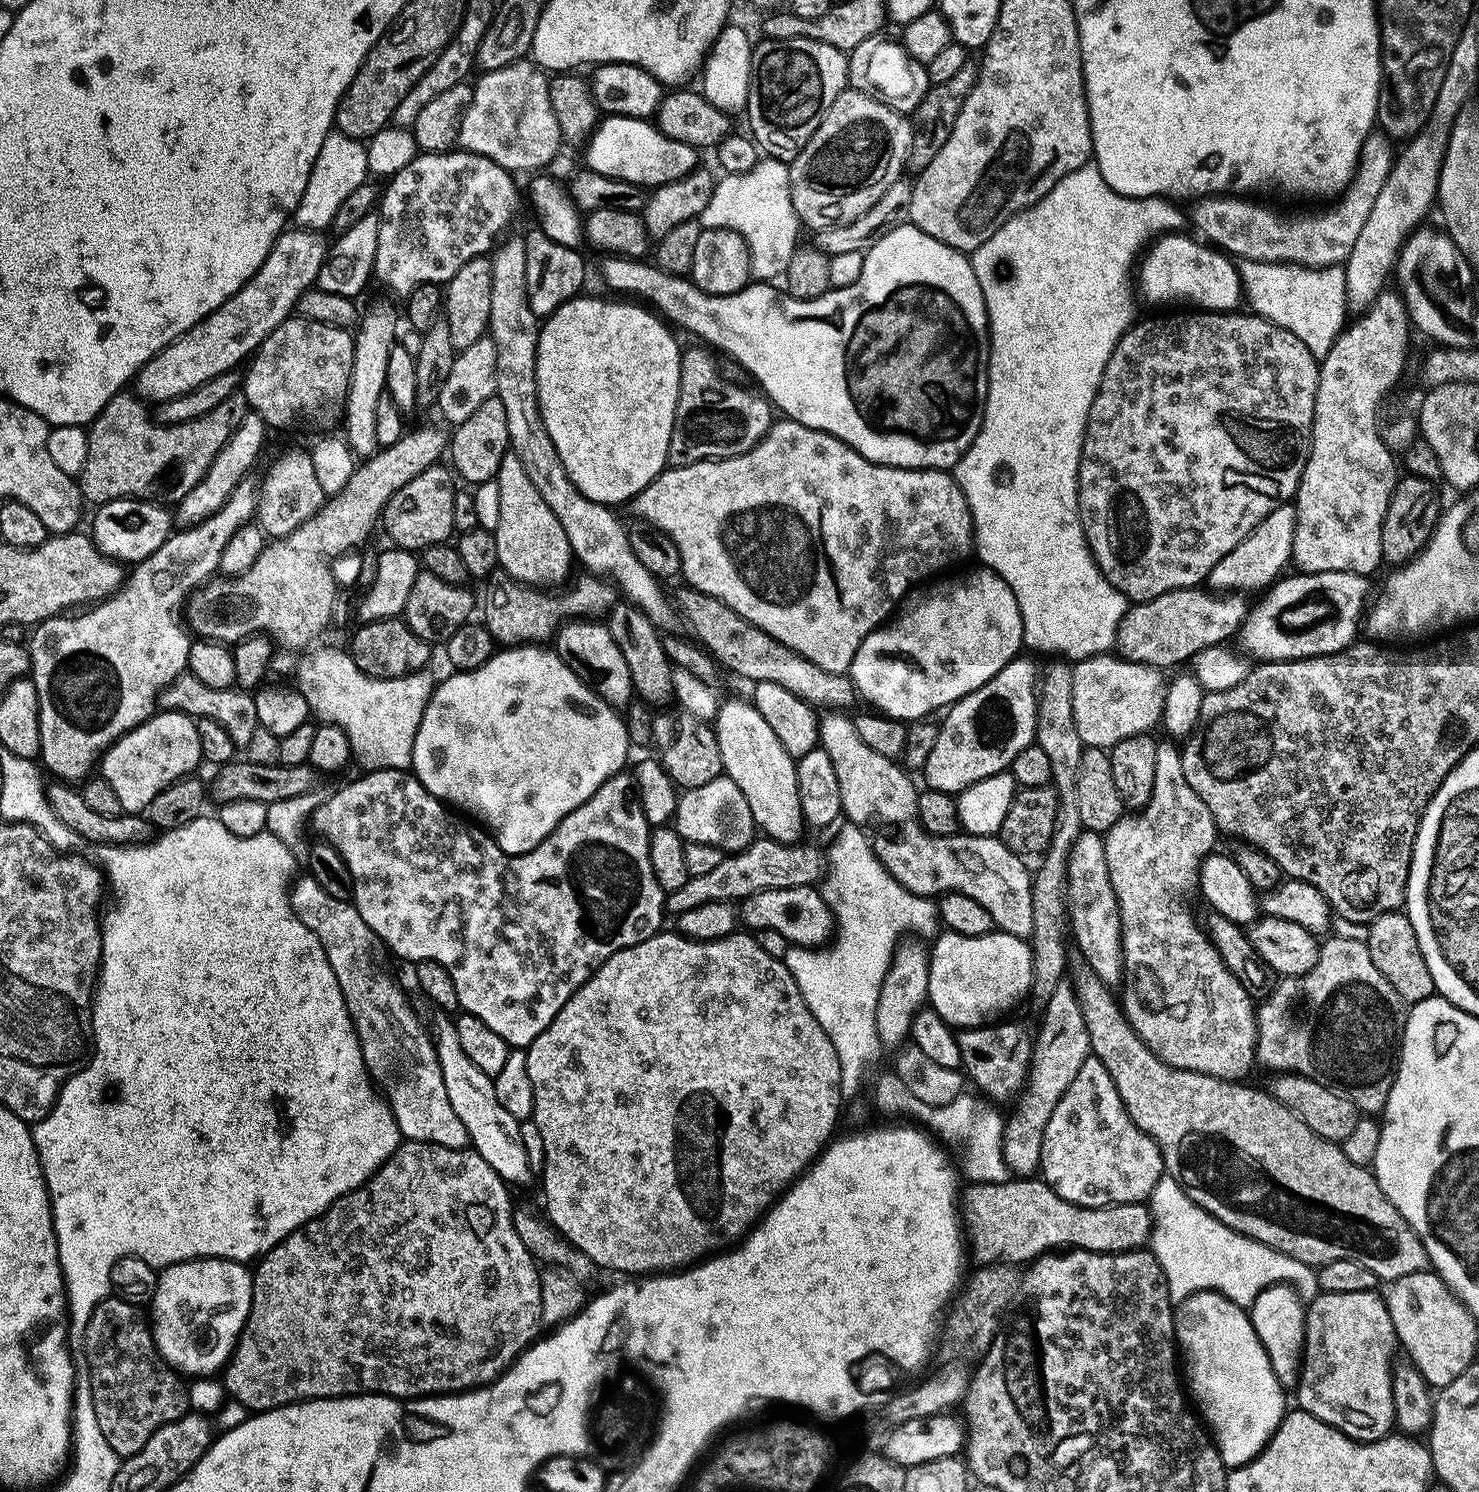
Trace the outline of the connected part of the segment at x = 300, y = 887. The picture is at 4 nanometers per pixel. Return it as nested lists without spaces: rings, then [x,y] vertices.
[[[301,875],[291,885],[292,909],[294,914],[322,942],[322,950],[326,950],[326,958],[330,962],[330,970],[334,970],[334,978],[338,978],[338,986],[342,986],[342,998],[348,1007],[352,1025],[360,1039],[360,1049],[364,1059],[364,1068],[369,1077],[386,1093],[386,1099],[392,1105],[392,1113],[396,1125],[404,1140],[425,1140],[438,1146],[451,1148],[469,1147],[466,1126],[458,1122],[458,1114],[450,1106],[450,1098],[446,1098],[446,1082],[442,1082],[442,1070],[436,1057],[436,1045],[431,1035],[420,1025],[414,1009],[408,1005],[404,992],[388,976],[383,976],[372,961],[372,931],[366,926],[364,915],[357,910],[355,903],[338,898],[330,898],[322,886],[312,876]]]

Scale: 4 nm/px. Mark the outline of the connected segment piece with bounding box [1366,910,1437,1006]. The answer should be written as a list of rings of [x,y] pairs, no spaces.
[[[1403,911],[1382,914],[1367,925],[1366,932],[1366,943],[1370,958],[1374,958],[1374,966],[1378,966],[1382,978],[1386,978],[1386,982],[1398,990],[1405,1005],[1411,1006],[1437,995],[1434,978],[1430,978],[1430,966],[1426,966],[1426,958],[1422,958],[1422,946],[1418,946],[1418,934],[1414,934],[1414,926]]]

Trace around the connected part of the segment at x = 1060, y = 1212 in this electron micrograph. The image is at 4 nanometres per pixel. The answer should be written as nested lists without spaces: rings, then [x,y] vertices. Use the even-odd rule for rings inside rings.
[[[1009,1178],[965,1187],[968,1211],[962,1214],[962,1232],[977,1265],[1024,1266],[1053,1250],[1081,1248],[1087,1252],[1135,1252],[1149,1243],[1152,1213],[1147,1203],[1126,1202],[1097,1208],[1078,1206],[1058,1198],[1042,1178]]]

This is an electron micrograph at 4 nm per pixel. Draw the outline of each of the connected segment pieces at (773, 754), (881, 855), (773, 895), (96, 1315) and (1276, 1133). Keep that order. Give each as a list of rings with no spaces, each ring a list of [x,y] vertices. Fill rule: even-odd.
[[[725,699],[717,710],[714,731],[724,772],[731,780],[738,782],[742,794],[746,794],[746,802],[750,802],[757,829],[771,840],[795,845],[806,831],[796,777],[797,761],[786,754],[786,750],[782,750],[782,742],[778,742],[766,718],[762,718],[762,714],[758,714],[758,710],[747,699]]]
[[[828,710],[820,716],[820,743],[833,763],[838,780],[843,815],[847,823],[857,824],[866,829],[876,856],[887,868],[887,872],[903,888],[919,896],[934,898],[945,892],[966,894],[988,909],[993,925],[1006,933],[1014,934],[1020,939],[1029,939],[1033,930],[1033,894],[1032,874],[1027,870],[1023,857],[1012,852],[997,835],[971,836],[955,834],[953,836],[936,836],[920,824],[918,812],[918,788],[912,785],[907,771],[897,761],[878,754],[871,743],[860,737],[854,721],[840,710]]]
[[[813,885],[766,889],[754,893],[743,899],[738,908],[738,916],[745,929],[778,930],[778,934],[782,934],[789,945],[798,948],[818,948],[827,945],[834,936],[832,911],[824,901],[823,891]]]
[[[116,1294],[109,1295],[108,1299],[94,1306],[82,1334],[84,1356],[88,1359],[86,1376],[90,1381],[98,1427],[102,1429],[102,1438],[110,1442],[110,1450],[114,1450],[114,1454],[121,1458],[138,1454],[156,1430],[190,1412],[189,1385],[182,1379],[181,1373],[160,1357],[160,1351],[152,1337],[151,1323],[146,1319],[145,1313],[143,1316],[139,1310],[141,1309],[131,1300],[121,1299]]]
[[[1080,962],[1078,964],[1076,974],[1074,976],[1072,974],[1070,980],[1075,987],[1077,1001],[1081,1006],[1082,1016],[1085,1019],[1086,1030],[1089,1031],[1091,1055],[1097,1056],[1102,1062],[1102,1066],[1106,1066],[1106,1070],[1110,1070],[1110,1078],[1114,1078],[1114,1086],[1118,1086],[1118,1094],[1122,1098],[1130,1118],[1156,1143],[1160,1156],[1164,1160],[1165,1173],[1180,1183],[1181,1190],[1194,1203],[1203,1208],[1211,1209],[1213,1207],[1213,1196],[1224,1207],[1213,1207],[1211,1209],[1214,1218],[1218,1218],[1226,1226],[1233,1228],[1235,1232],[1254,1238],[1258,1242],[1262,1242],[1266,1246],[1270,1246],[1274,1250],[1278,1250],[1282,1254],[1286,1254],[1290,1258],[1309,1266],[1319,1266],[1330,1262],[1338,1262],[1339,1260],[1358,1262],[1358,1266],[1366,1266],[1366,1270],[1374,1273],[1377,1281],[1380,1282],[1391,1282],[1402,1278],[1406,1274],[1423,1272],[1429,1267],[1428,1255],[1418,1238],[1418,1234],[1408,1225],[1406,1218],[1402,1218],[1402,1214],[1398,1214],[1398,1210],[1390,1202],[1390,1198],[1386,1198],[1386,1194],[1378,1186],[1375,1175],[1365,1165],[1350,1162],[1350,1158],[1346,1158],[1341,1145],[1314,1134],[1314,1130],[1310,1130],[1310,1126],[1306,1126],[1306,1122],[1302,1122],[1302,1118],[1298,1118],[1286,1106],[1282,1106],[1282,1102],[1278,1102],[1267,1091],[1259,1092],[1256,1088],[1247,1088],[1247,1083],[1244,1082],[1219,1080],[1213,1076],[1198,1074],[1190,1070],[1178,1070],[1174,1066],[1162,1062],[1136,1037],[1136,1032],[1128,1025],[1128,1020],[1124,1017],[1117,997],[1116,1000],[1112,997],[1113,989],[1099,980],[1098,974],[1091,969],[1088,963]]]

